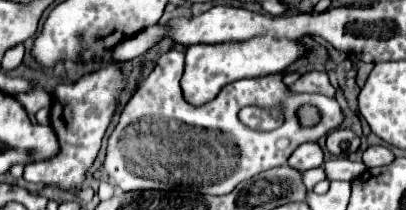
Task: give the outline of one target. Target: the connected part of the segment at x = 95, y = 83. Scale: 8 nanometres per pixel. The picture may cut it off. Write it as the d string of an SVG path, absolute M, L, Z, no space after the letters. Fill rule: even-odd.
M116 62L102 66L94 72L88 72L72 84L58 84L52 92L50 126L56 132L60 152L54 158L26 164L24 180L34 184L56 186L64 192L76 192L78 188L82 188L86 172L92 168L100 152L102 138L112 122L112 116L126 86L128 86L128 74Z

